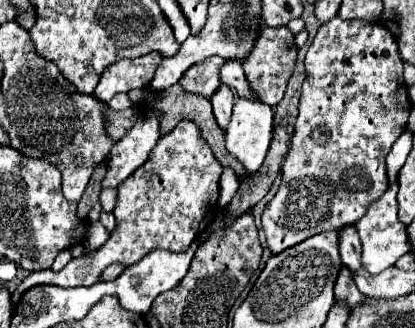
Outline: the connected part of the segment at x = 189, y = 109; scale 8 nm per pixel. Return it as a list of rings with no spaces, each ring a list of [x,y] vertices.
[[[173,85],[171,89],[165,89],[165,91],[151,91],[151,89],[149,89],[149,95],[147,95],[147,99],[141,103],[141,109],[159,109],[159,111],[163,111],[165,117],[163,117],[163,121],[161,121],[161,135],[169,133],[181,119],[191,119],[191,121],[195,121],[195,123],[201,127],[201,135],[203,135],[203,139],[209,143],[209,147],[211,147],[215,159],[217,159],[223,167],[233,167],[239,177],[247,175],[247,171],[243,169],[243,165],[241,165],[235,157],[231,157],[231,153],[227,153],[227,149],[225,149],[225,133],[223,133],[223,131],[219,129],[219,125],[215,123],[215,117],[213,117],[211,101],[209,101],[209,99],[205,99],[205,97],[201,97],[201,95],[187,93],[187,91],[181,89],[181,85]]]

